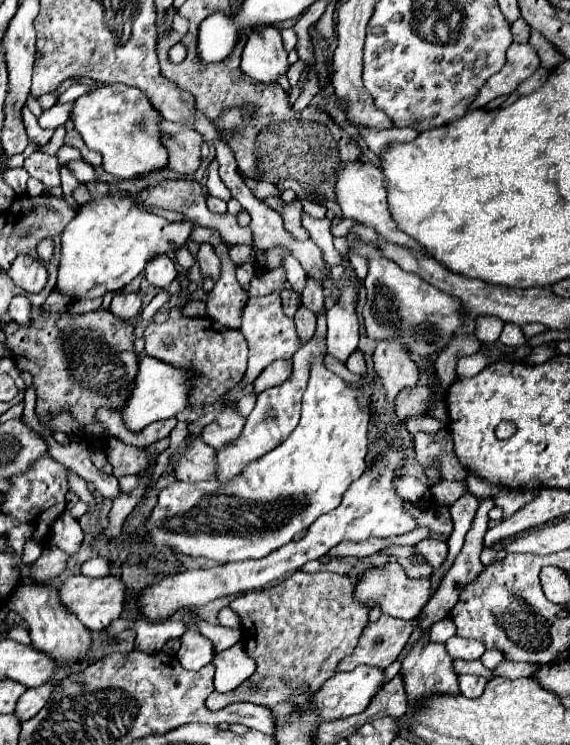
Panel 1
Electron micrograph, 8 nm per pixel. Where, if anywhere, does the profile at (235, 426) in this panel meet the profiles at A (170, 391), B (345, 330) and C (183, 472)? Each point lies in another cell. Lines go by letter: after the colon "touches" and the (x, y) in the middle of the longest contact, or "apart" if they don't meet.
A: apart
B: apart
C: touches (208, 444)

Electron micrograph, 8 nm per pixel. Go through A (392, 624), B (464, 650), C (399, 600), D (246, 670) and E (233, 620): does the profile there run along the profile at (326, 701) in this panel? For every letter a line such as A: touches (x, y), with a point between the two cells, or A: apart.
A: touches (360, 665)
B: apart
C: apart
D: apart
E: apart

